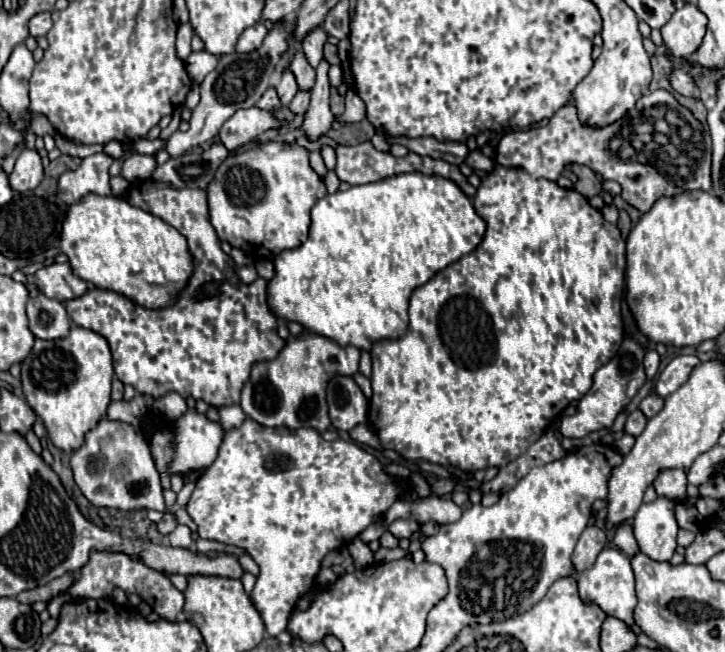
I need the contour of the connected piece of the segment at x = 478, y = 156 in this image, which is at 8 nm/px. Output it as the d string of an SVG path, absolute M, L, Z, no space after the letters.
M480 150L471 151L466 159L466 164L474 170L491 172L495 163L488 157L484 156Z

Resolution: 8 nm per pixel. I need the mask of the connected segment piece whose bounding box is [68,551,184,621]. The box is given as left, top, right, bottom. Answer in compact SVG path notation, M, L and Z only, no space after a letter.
M92 551L90 561L80 569L80 579L68 589L68 593L90 597L90 599L102 599L102 597L110 597L112 589L116 589L116 587L126 591L126 593L140 595L148 605L156 603L156 599L158 599L158 611L156 613L160 615L160 619L176 621L178 615L182 613L184 595L166 579L164 573L148 569L140 561L132 561L128 555L120 555L120 553L112 555L112 553L96 553L96 551Z

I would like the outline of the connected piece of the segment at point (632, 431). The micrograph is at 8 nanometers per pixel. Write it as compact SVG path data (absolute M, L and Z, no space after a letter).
M636 409L632 411L628 417L626 417L626 425L624 425L624 433L632 435L632 437L638 437L646 427L646 417Z

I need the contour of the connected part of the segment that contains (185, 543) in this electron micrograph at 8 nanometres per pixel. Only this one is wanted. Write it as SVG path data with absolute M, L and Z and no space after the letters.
M176 525L176 529L168 535L168 541L172 547L190 549L192 547L192 531L186 525Z

